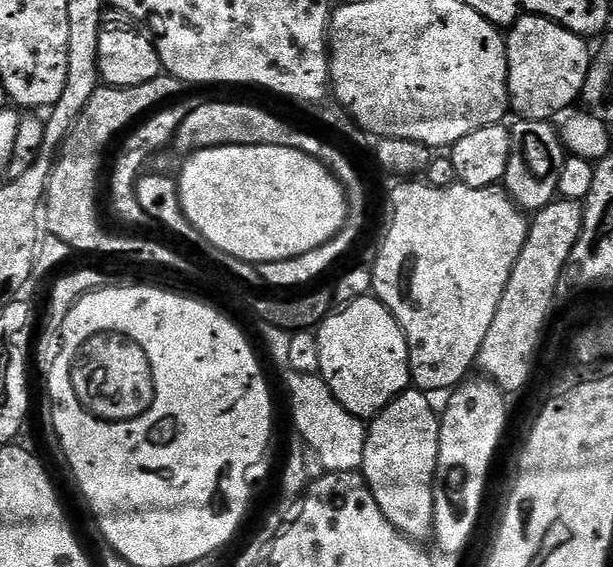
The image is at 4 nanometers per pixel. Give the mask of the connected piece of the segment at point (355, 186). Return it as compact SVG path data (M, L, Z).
M206 101L195 104L193 111L180 123L180 131L174 136L173 152L189 155L199 153L202 149L215 149L221 145L275 145L276 147L292 147L304 151L304 155L314 157L336 180L342 184L351 202L362 201L366 197L366 189L362 186L362 177L358 169L337 149L310 133L301 133L290 125L285 125L274 113L266 109L257 109L254 105L241 105L238 101Z

